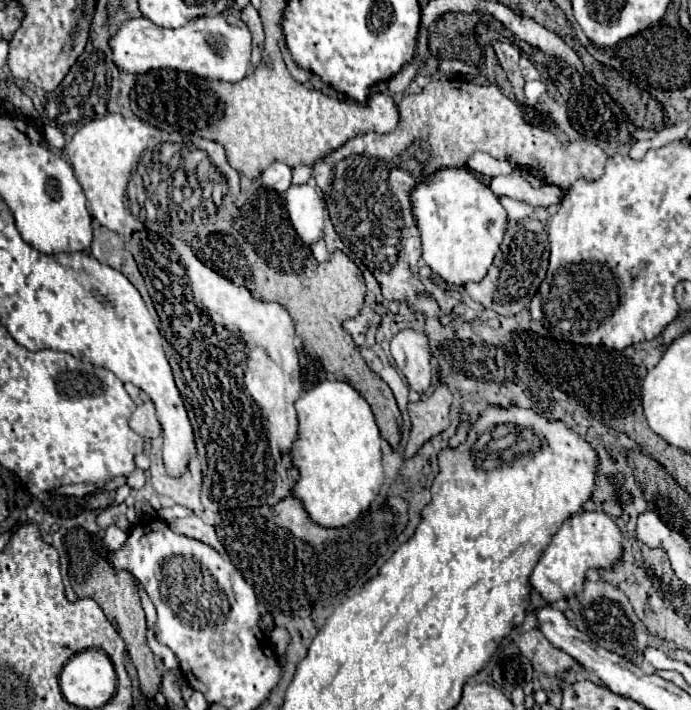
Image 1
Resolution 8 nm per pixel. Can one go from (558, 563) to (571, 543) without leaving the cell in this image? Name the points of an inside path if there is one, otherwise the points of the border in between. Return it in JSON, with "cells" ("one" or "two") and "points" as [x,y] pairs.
{"cells":"one","points":[[563,569]]}

